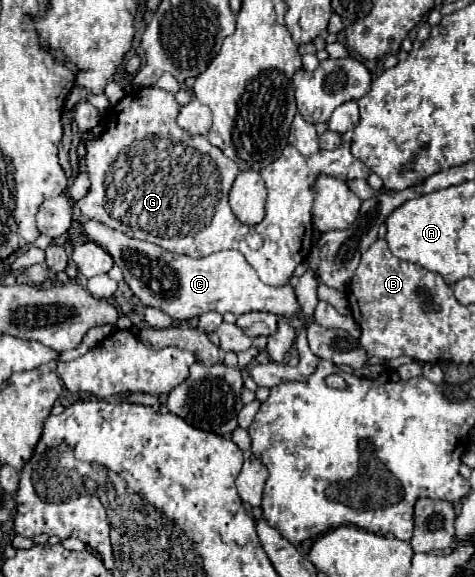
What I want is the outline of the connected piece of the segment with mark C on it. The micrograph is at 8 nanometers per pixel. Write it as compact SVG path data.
M87 221L83 231L91 241L107 247L107 251L115 259L115 265L123 269L125 281L131 287L133 295L145 307L157 307L177 321L187 321L207 311L217 311L221 315L225 311L231 311L235 315L243 315L249 311L269 311L279 317L291 319L301 309L295 297L295 289L289 283L281 287L265 285L239 251L231 249L211 253L203 259L191 259L185 255L163 251L153 243L131 239L125 233L107 229L105 225L95 221Z

